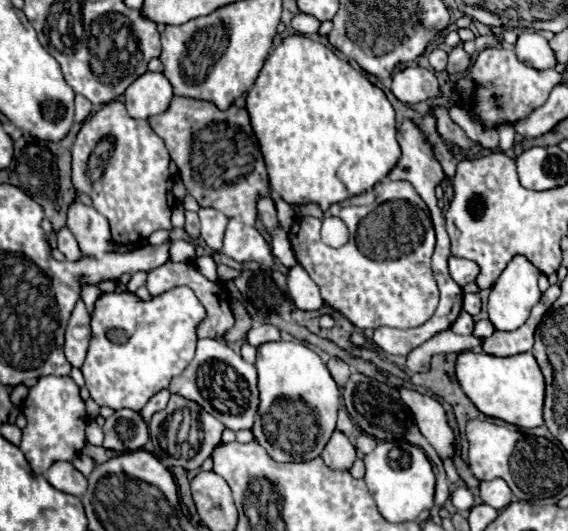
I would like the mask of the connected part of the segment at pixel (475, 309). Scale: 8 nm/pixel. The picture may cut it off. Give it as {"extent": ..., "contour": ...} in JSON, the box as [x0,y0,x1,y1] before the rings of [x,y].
{"extent":[462,293,482,317],"contour":[[[466,293],[466,295],[464,295],[464,307],[462,307],[462,309],[468,311],[472,317],[478,315],[480,309],[482,309],[482,301],[480,301],[480,297],[478,297],[478,295],[472,295],[472,293]]]}

